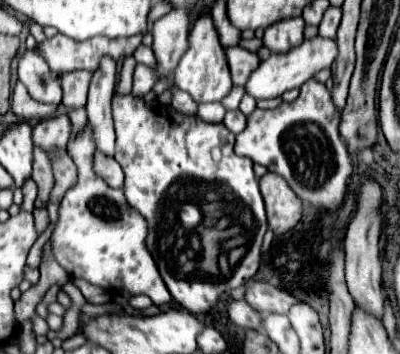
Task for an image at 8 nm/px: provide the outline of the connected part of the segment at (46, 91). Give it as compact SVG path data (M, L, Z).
M28 48L18 62L18 80L28 88L28 94L44 104L60 104L62 88L50 78L50 68L36 48Z

